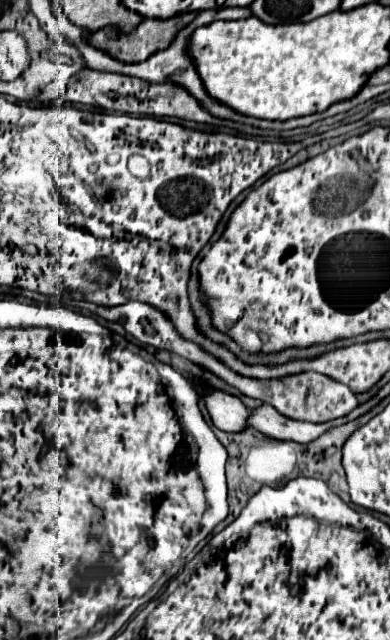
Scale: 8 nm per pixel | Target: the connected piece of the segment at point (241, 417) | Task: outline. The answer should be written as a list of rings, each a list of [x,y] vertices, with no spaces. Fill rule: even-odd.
[[[208,389],[206,405],[208,405],[208,411],[210,411],[212,423],[220,431],[228,431],[228,433],[238,431],[240,433],[248,427],[250,409],[238,397],[232,397],[232,395],[222,393],[222,391]]]

